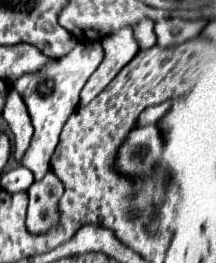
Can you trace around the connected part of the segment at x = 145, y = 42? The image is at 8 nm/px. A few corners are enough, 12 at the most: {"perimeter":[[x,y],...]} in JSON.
{"perimeter":[[152,21],[134,25],[140,49],[150,49],[156,43]]}

